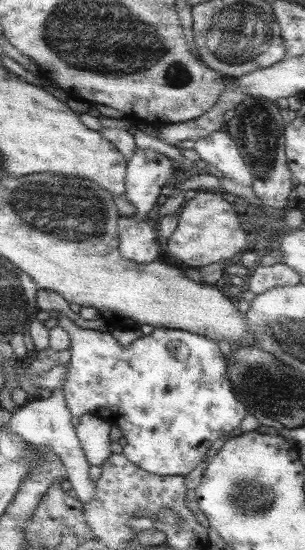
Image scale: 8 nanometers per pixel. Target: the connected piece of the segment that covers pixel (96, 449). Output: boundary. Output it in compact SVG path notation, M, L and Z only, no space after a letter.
M90 414L82 416L76 426L76 434L91 466L100 467L114 451L109 439L110 427L104 420Z

